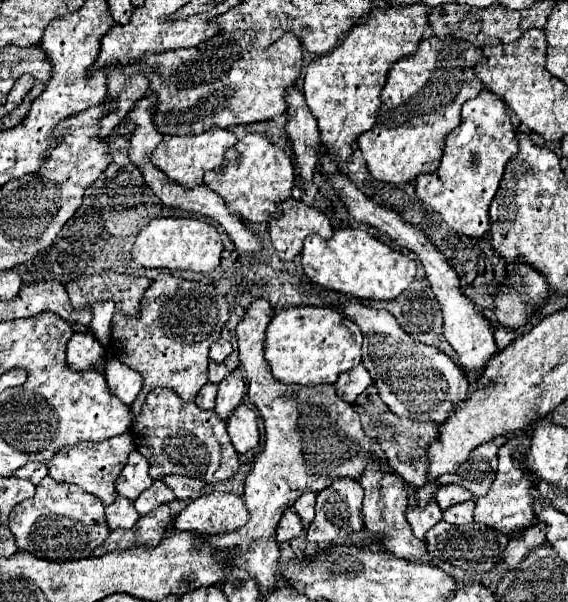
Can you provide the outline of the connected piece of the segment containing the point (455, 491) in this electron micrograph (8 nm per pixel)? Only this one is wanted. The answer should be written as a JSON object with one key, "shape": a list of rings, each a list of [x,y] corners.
{"shape":[[[446,484],[446,486],[440,486],[440,490],[436,492],[436,502],[442,510],[454,506],[454,504],[460,504],[460,502],[466,502],[466,500],[474,500],[474,494],[468,492],[466,488],[458,486],[458,484]]]}

